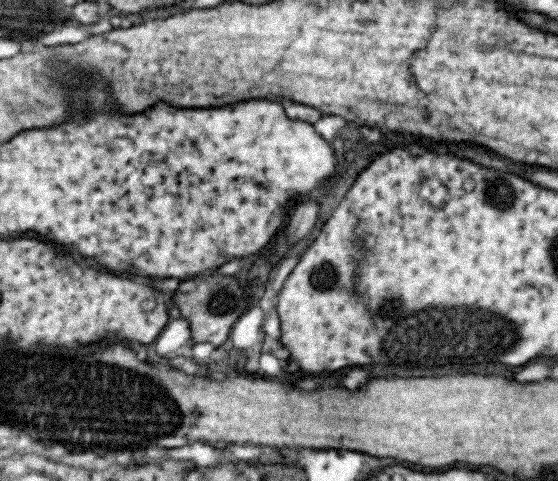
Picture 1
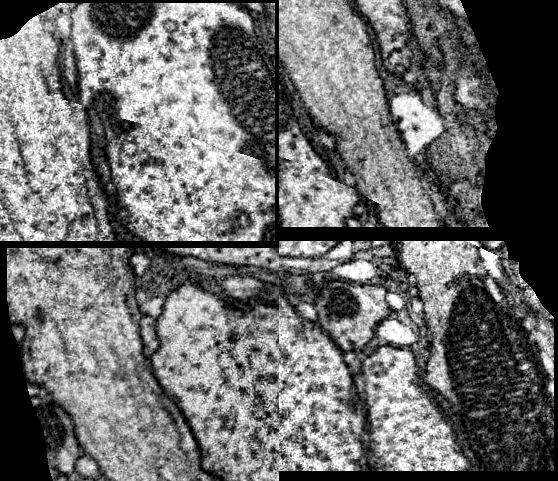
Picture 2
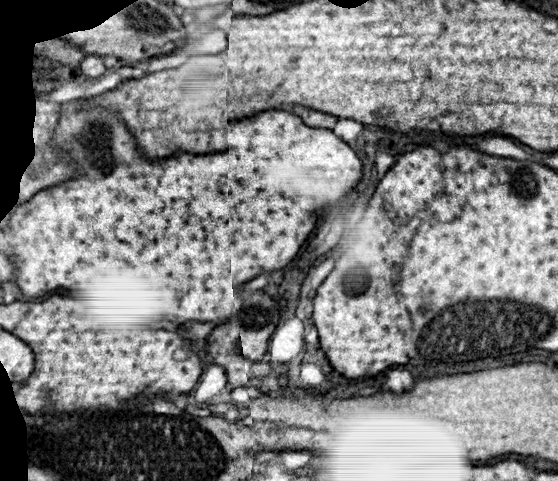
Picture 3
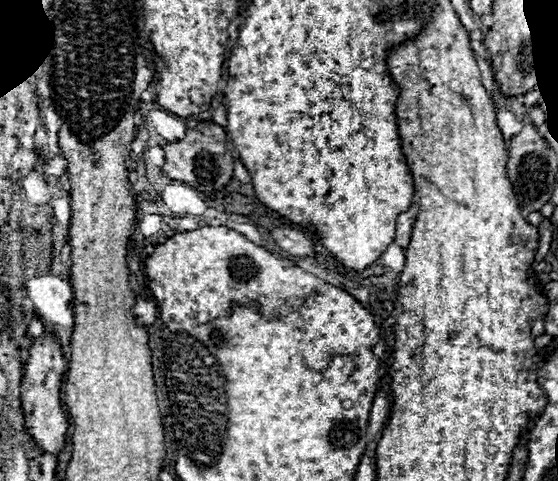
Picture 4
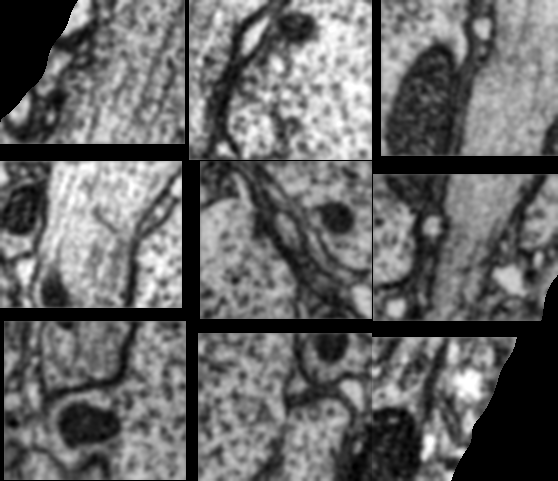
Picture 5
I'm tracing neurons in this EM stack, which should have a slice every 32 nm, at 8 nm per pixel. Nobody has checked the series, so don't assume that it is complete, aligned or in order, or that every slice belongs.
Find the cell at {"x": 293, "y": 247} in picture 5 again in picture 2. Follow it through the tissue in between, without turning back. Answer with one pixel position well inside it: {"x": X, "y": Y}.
{"x": 245, "y": 287}

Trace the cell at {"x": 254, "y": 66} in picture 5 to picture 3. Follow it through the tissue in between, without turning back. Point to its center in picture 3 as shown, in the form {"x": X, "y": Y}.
{"x": 445, "y": 268}

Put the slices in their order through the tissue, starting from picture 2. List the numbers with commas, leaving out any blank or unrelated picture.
2, 1, 4, 3, 5

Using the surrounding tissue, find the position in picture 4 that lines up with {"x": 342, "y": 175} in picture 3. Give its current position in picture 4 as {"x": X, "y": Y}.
{"x": 348, "y": 252}

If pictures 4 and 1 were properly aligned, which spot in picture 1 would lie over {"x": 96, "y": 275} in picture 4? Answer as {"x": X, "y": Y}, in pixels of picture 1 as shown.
{"x": 314, "y": 424}

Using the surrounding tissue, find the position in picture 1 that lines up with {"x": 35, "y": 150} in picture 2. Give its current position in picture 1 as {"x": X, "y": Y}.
{"x": 509, "y": 97}

